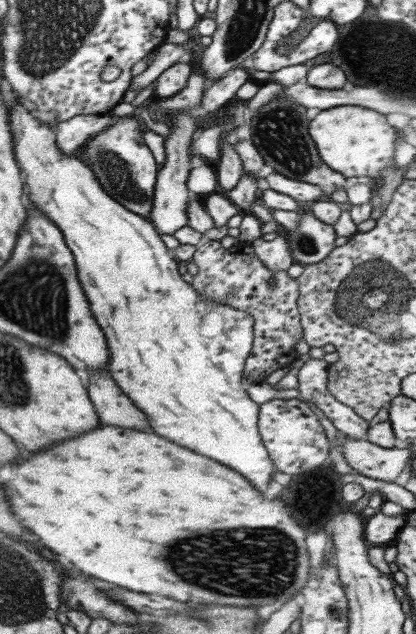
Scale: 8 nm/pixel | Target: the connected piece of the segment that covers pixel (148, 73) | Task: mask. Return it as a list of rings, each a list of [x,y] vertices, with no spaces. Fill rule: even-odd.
[[[190,39],[181,45],[164,43],[159,50],[159,54],[155,57],[155,60],[150,63],[149,68],[140,75],[134,75],[130,88],[141,90],[143,87],[155,84],[167,69],[187,59],[192,45],[194,45],[194,43],[192,43]]]

